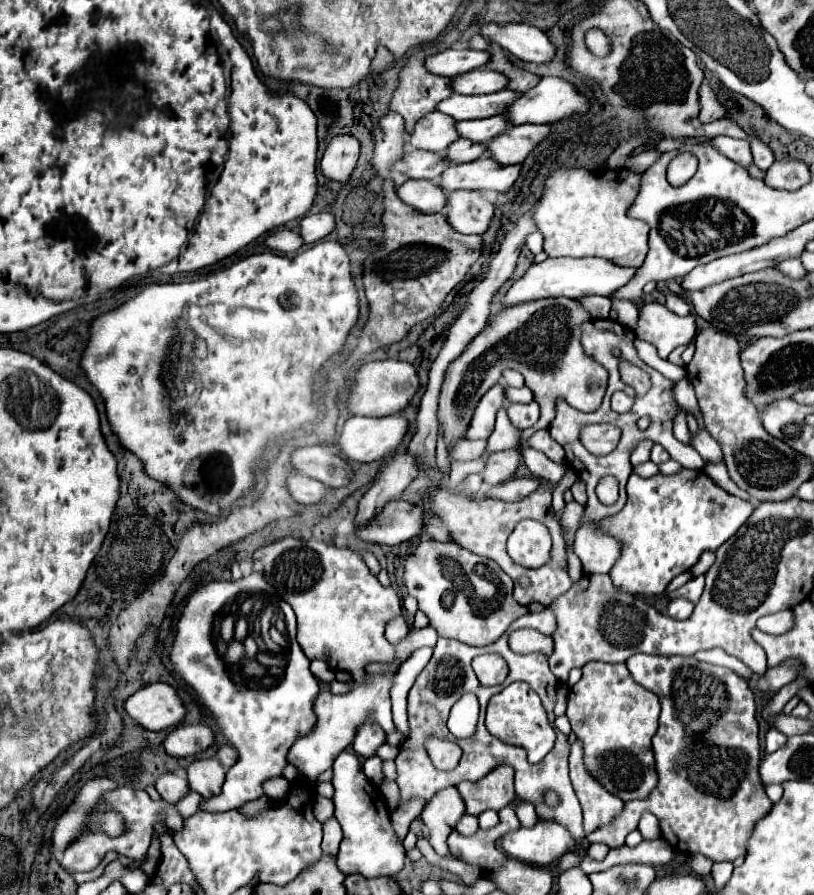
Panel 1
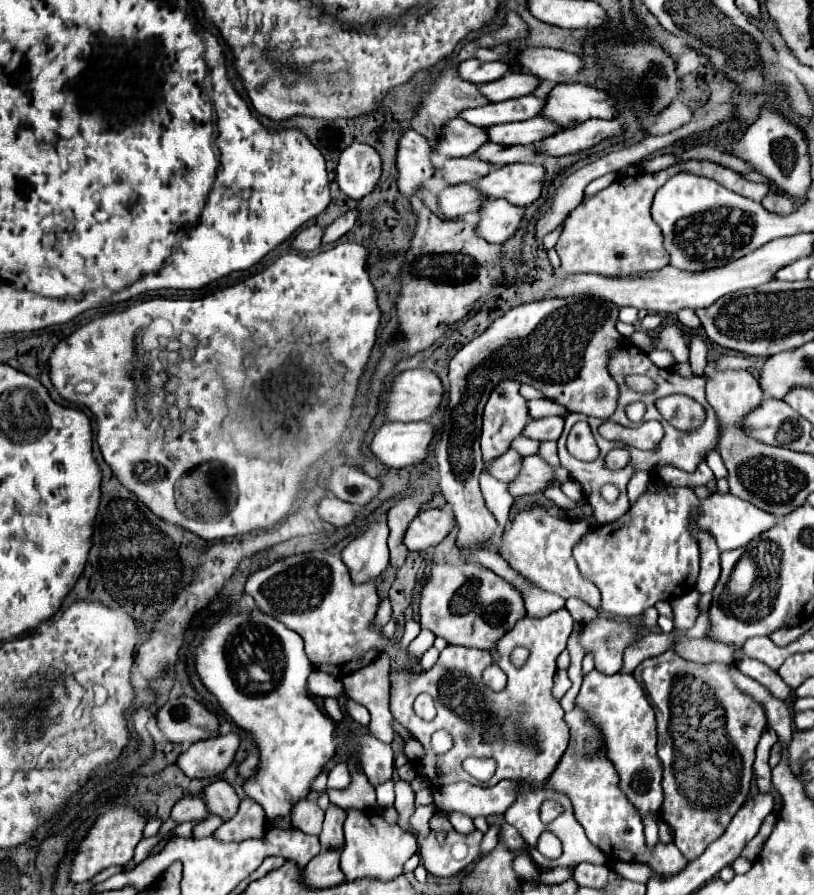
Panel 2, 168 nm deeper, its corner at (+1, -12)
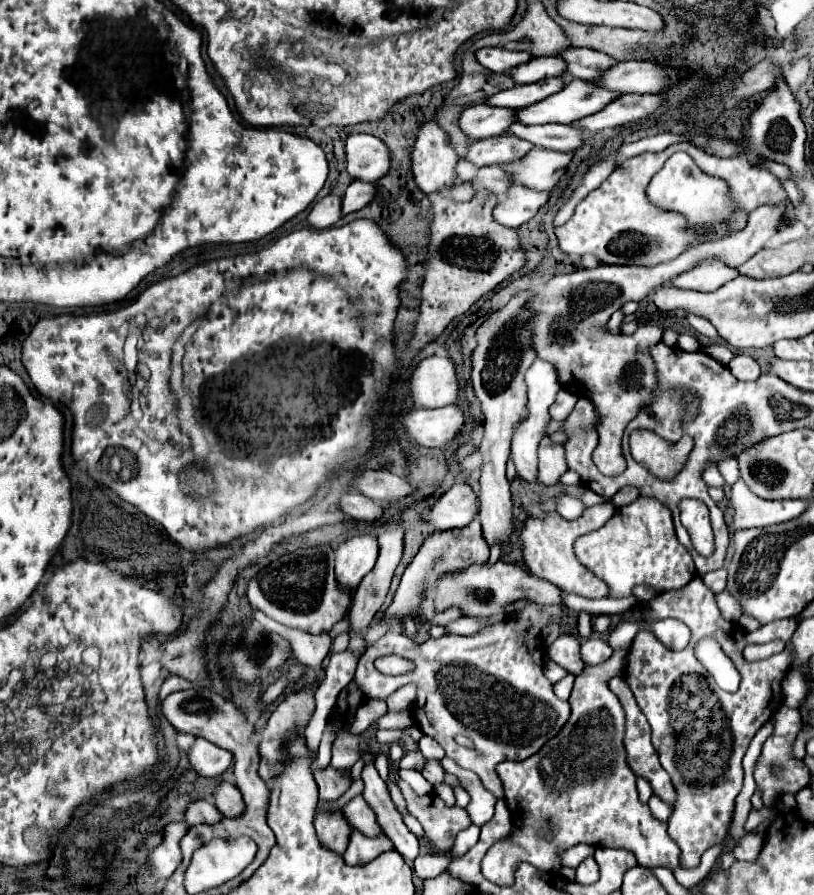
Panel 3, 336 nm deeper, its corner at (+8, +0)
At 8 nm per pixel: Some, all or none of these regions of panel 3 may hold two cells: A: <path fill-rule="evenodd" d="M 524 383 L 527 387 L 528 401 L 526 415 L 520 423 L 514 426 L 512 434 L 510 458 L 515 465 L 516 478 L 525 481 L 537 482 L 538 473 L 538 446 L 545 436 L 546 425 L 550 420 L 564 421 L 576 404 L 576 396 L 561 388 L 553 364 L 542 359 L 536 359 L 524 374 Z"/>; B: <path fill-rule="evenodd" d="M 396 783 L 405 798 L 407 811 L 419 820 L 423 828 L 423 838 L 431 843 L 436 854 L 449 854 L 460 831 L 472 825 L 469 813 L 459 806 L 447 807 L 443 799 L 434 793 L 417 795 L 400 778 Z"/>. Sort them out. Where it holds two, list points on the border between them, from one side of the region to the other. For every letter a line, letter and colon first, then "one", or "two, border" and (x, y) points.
A: two, border (561, 388), (548, 407), (547, 411), (550, 419)
B: one

